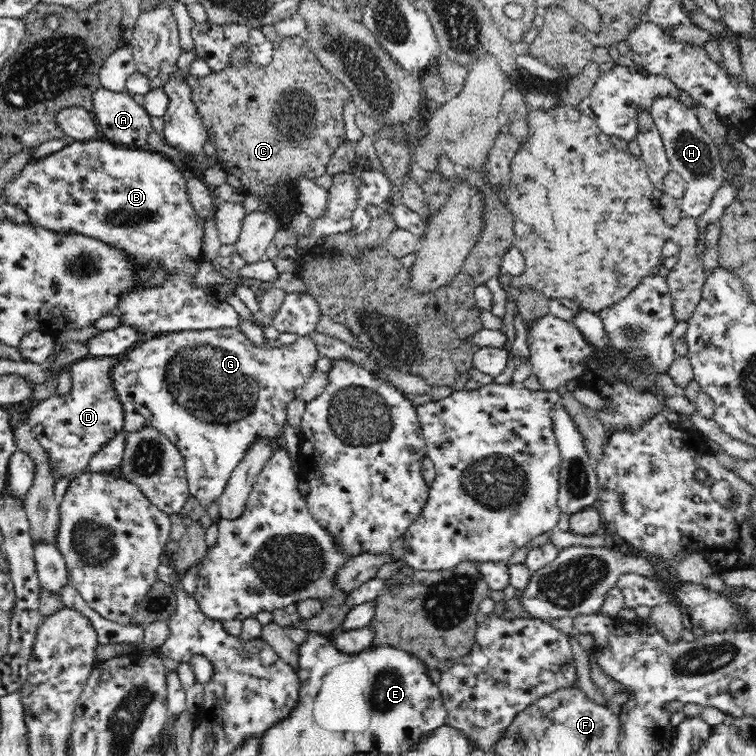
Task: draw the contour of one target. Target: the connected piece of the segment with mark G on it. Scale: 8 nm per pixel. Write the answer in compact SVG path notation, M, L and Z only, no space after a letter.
M239 327L236 328L216 328L208 330L171 332L165 334L152 335L147 341L139 346L132 348L125 354L118 356L120 364L113 370L113 379L115 380L116 390L120 400L125 408L125 428L124 431L136 430L142 425L153 424L160 432L163 432L172 442L178 445L182 457L185 459L186 473L188 482L190 482L190 493L198 500L200 505L208 509L213 502L218 502L222 496L232 472L244 460L248 450L250 450L256 441L266 441L274 449L284 446L284 430L286 430L286 410L288 404L299 398L301 390L308 380L308 376L315 371L316 361L321 356L316 351L316 345L308 337L298 337L297 341L282 347L268 346L265 343L255 344L244 334Z

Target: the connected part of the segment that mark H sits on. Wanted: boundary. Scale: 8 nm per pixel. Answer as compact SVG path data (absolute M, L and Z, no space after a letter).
M659 98L650 113L663 138L671 170L681 174L685 182L684 194L679 198L683 214L698 218L710 208L714 194L724 186L724 165L718 147L703 130L697 116L682 101Z

